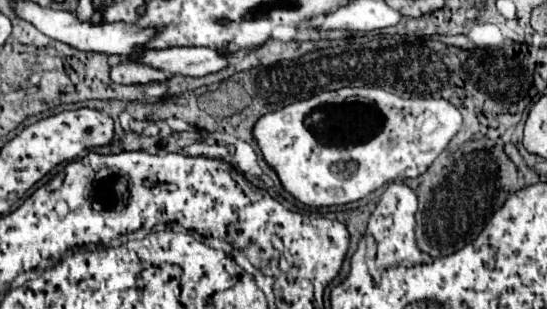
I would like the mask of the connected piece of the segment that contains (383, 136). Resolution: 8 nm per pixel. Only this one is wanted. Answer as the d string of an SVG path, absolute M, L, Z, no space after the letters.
M339 88L339 90L333 90L333 92L321 92L321 94L313 96L313 98L299 100L299 102L293 102L293 104L281 108L281 110L277 110L277 112L265 114L255 124L253 134L255 134L257 142L259 142L259 148L261 148L263 156L265 156L265 160L267 160L267 164L279 174L279 180L281 180L281 184L285 186L285 190L289 194L293 194L297 200L301 200L307 206L337 206L337 204L349 204L349 202L361 200L367 194L379 190L383 184L393 182L397 178L417 178L447 148L447 144L459 132L459 128L461 128L461 112L445 98L437 98L437 100L435 98L429 98L429 100L405 100L405 98L399 98L399 96L391 94L391 92L385 92L381 88Z

